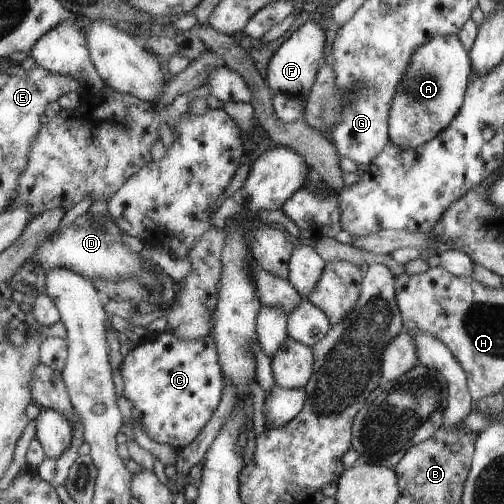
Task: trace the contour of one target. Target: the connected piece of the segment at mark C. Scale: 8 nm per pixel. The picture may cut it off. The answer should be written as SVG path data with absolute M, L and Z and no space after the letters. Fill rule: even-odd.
M164 330L158 335L147 336L122 358L119 369L123 381L122 396L132 404L130 414L142 423L142 430L151 440L169 444L176 451L189 444L211 418L224 385L217 347L207 335L187 340Z

